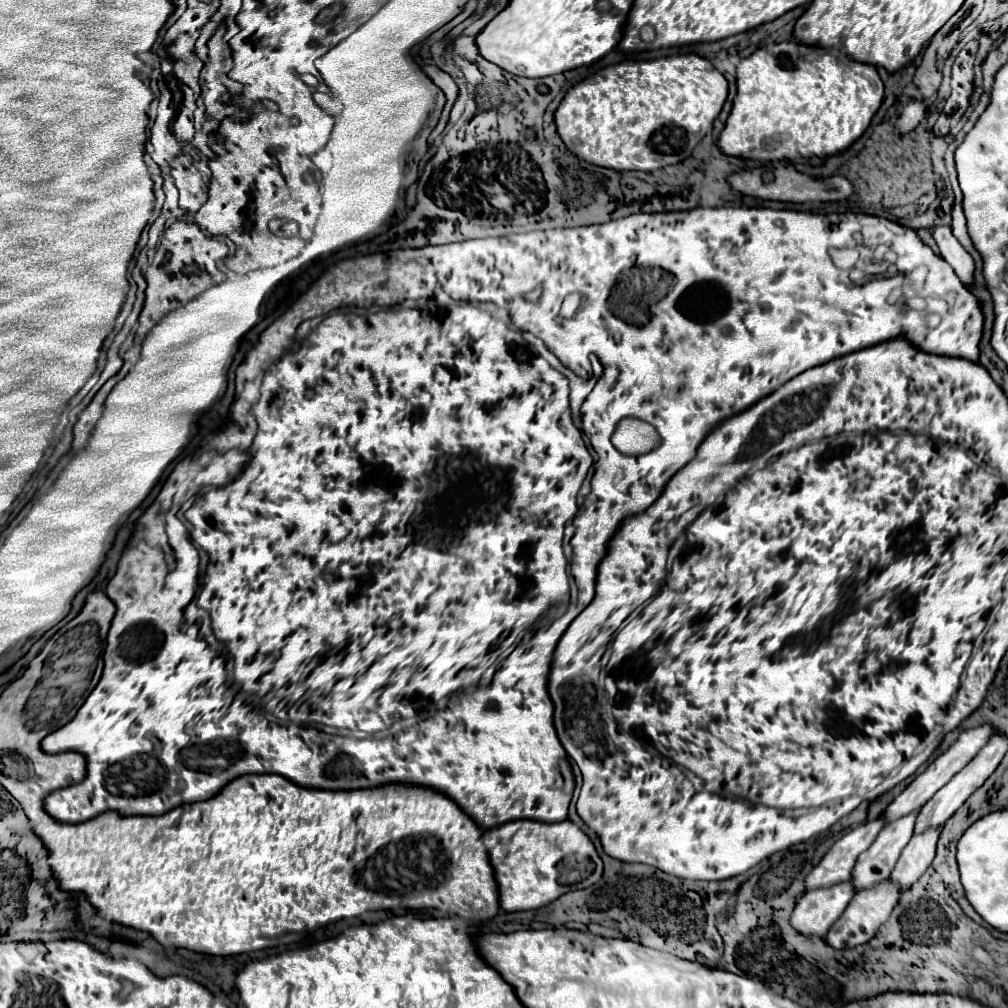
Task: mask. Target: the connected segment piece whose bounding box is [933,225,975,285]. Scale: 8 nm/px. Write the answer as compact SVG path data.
M941 225L933 231L933 239L941 249L941 257L953 267L953 271L957 273L957 277L969 285L973 281L973 271L975 271L975 263L973 257L961 247L961 243L953 237L951 227Z

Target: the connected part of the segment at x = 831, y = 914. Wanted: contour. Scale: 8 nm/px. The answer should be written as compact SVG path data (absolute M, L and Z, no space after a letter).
M849 881L833 885L829 889L809 891L797 901L789 923L793 923L793 929L801 931L801 935L823 939L851 899L853 887L849 885Z

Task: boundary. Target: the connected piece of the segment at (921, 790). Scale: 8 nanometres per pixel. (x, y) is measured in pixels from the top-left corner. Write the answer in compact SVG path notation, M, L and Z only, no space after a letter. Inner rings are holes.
M981 725L981 727L977 727L977 729L969 729L969 731L965 731L965 733L961 733L959 735L959 739L947 749L947 753L943 753L943 755L939 755L919 777L915 777L909 785L907 785L907 789L899 795L899 797L895 797L885 809L883 809L883 813L881 815L885 815L885 825L889 825L891 821L897 821L897 819L901 819L903 815L909 815L909 813L913 813L913 809L919 809L921 805L925 805L927 803L927 799L931 799L937 791L939 791L939 787L941 785L945 785L945 783L949 783L951 781L951 777L953 775L957 775L977 753L979 753L979 749L989 741L989 737L993 735L993 729L989 727L989 725Z

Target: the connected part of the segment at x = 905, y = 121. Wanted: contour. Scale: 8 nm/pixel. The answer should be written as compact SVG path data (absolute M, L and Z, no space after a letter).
M911 99L909 105L903 109L899 121L897 121L897 129L899 129L901 133L909 133L909 131L913 131L913 129L921 123L921 119L925 117L925 111L927 111L927 107L925 107L923 101L915 101L915 99Z

